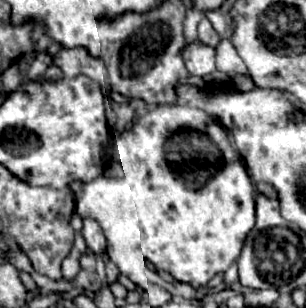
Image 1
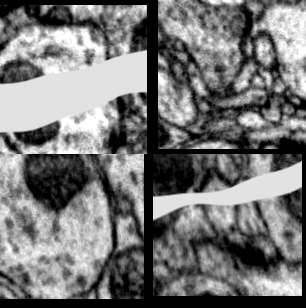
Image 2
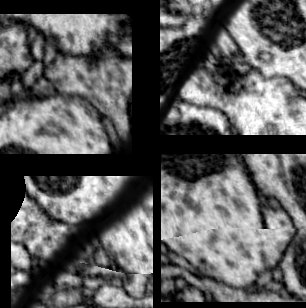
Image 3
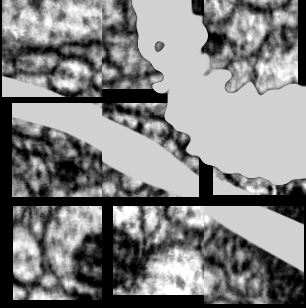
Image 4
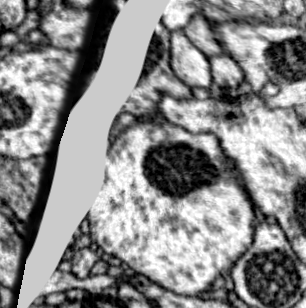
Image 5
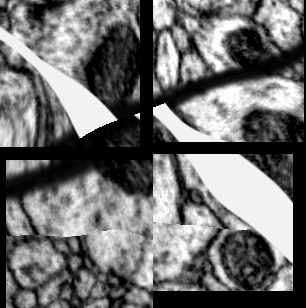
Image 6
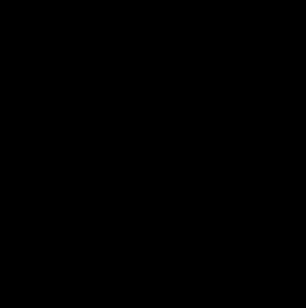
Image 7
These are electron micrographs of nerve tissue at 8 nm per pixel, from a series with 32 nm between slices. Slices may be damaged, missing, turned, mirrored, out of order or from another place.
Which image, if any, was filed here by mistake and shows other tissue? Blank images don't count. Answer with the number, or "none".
4

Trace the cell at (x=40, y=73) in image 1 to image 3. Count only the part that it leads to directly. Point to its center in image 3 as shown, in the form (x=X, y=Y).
(x=31, y=77)

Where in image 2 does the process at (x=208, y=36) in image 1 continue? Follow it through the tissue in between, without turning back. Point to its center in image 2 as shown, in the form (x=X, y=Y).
(x=226, y=165)

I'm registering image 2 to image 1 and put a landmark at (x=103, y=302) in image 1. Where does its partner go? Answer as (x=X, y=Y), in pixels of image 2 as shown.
(x=270, y=117)

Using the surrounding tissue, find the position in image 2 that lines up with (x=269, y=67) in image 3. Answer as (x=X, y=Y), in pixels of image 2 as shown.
(x=292, y=248)

